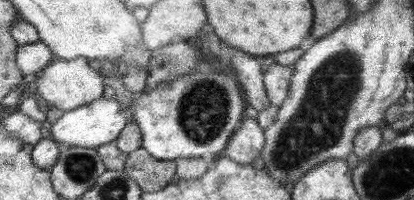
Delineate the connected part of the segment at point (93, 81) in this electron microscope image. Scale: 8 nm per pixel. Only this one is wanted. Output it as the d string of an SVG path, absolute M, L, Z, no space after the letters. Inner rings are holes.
M84 57L71 61L55 58L50 65L38 73L35 82L37 83L38 96L46 107L63 109L67 112L102 98L107 79L92 69L89 61Z

